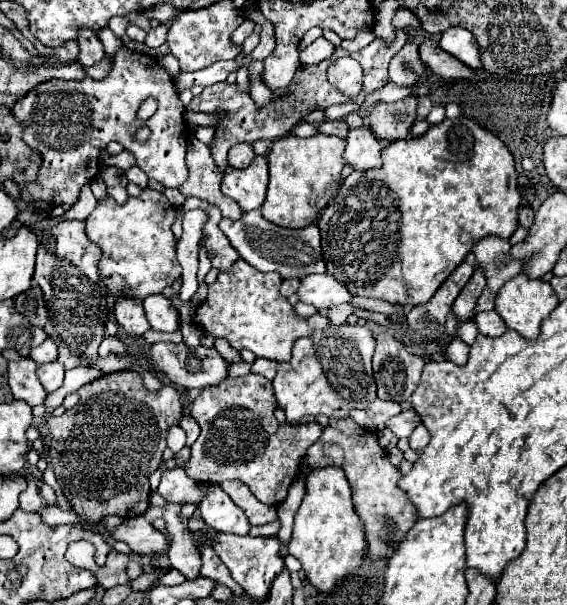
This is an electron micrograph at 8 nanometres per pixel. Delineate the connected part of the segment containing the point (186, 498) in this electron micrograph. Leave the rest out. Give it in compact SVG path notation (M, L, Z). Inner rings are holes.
M173 468L161 476L157 492L173 504L199 504L205 498L207 484L191 480L183 468Z

